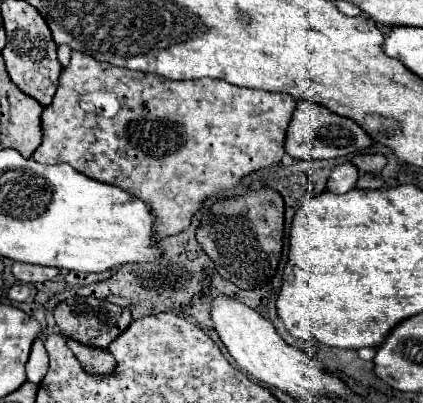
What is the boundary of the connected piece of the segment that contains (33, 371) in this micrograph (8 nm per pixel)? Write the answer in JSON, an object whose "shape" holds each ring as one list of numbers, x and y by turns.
{"shape":[[38,338,32,346,32,352,30,352,30,360,26,364,26,374,28,374,28,382,32,384,38,384,44,376,46,376,46,370,48,370,48,352,44,348,44,342]]}

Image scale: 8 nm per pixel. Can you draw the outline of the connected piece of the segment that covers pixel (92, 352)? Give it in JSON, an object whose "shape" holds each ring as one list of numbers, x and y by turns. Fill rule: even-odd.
{"shape":[[66,338,68,348,74,352,74,356,80,360,82,368,90,374,106,374,112,372,116,366,116,360,112,358,112,354,104,348,94,348,94,346,86,346,80,344,72,338]]}

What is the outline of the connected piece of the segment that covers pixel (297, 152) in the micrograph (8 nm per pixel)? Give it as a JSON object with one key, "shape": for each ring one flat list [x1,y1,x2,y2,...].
{"shape":[[300,100,300,102,296,102,290,126,286,130,284,150,292,158,318,160,318,158,340,158,340,156,348,156,348,154,358,154,358,152,366,150,370,144,372,144,372,138,356,122,330,112,328,108,324,108,320,104]]}

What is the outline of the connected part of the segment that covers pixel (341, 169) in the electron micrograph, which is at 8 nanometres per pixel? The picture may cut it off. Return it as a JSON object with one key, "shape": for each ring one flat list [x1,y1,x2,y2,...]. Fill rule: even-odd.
{"shape":[[342,162,338,164,328,180,328,190,334,194,344,194,356,186,358,180,358,170,352,162]]}

